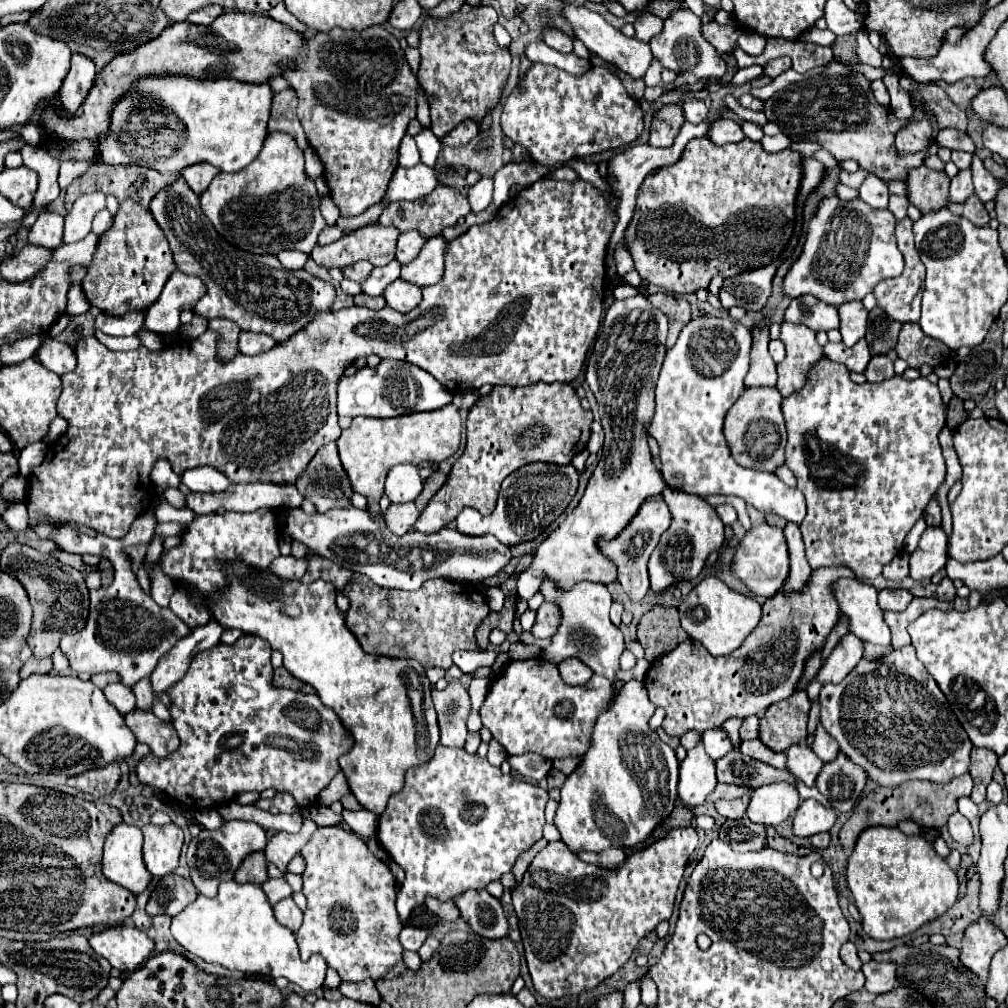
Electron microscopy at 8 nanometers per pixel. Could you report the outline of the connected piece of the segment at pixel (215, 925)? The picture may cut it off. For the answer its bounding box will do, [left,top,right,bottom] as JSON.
[170,879,328,993]

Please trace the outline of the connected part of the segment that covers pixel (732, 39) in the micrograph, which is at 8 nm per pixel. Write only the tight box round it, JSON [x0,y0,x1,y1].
[702,21,742,53]

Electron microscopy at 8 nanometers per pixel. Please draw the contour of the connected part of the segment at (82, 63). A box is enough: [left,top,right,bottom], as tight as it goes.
[58,55,96,115]

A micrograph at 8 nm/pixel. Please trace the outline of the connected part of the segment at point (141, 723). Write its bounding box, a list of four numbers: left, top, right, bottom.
[124,711,180,757]

